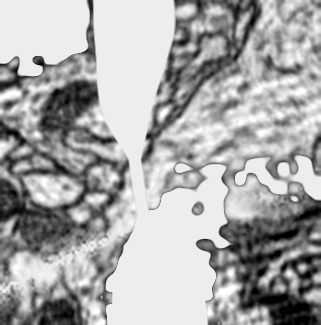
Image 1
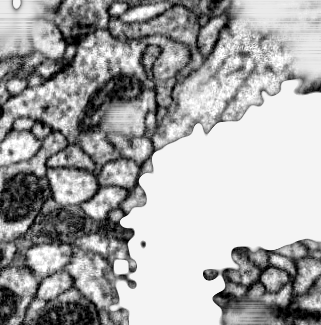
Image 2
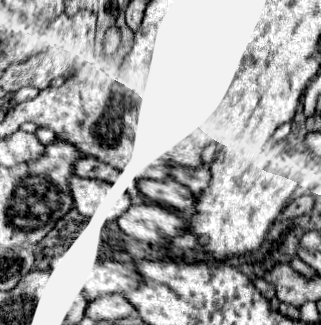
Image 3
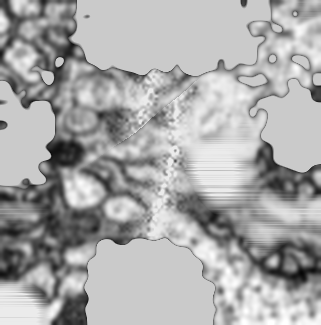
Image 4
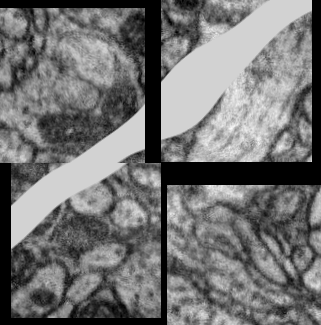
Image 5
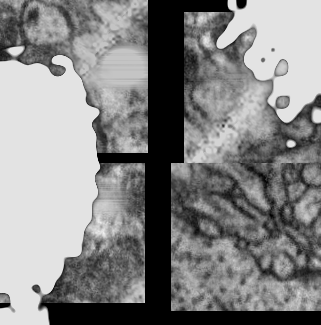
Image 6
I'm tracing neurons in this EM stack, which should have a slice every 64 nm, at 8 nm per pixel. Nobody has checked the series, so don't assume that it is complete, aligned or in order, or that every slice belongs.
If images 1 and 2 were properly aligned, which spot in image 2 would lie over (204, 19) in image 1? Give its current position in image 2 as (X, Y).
(159, 19)

